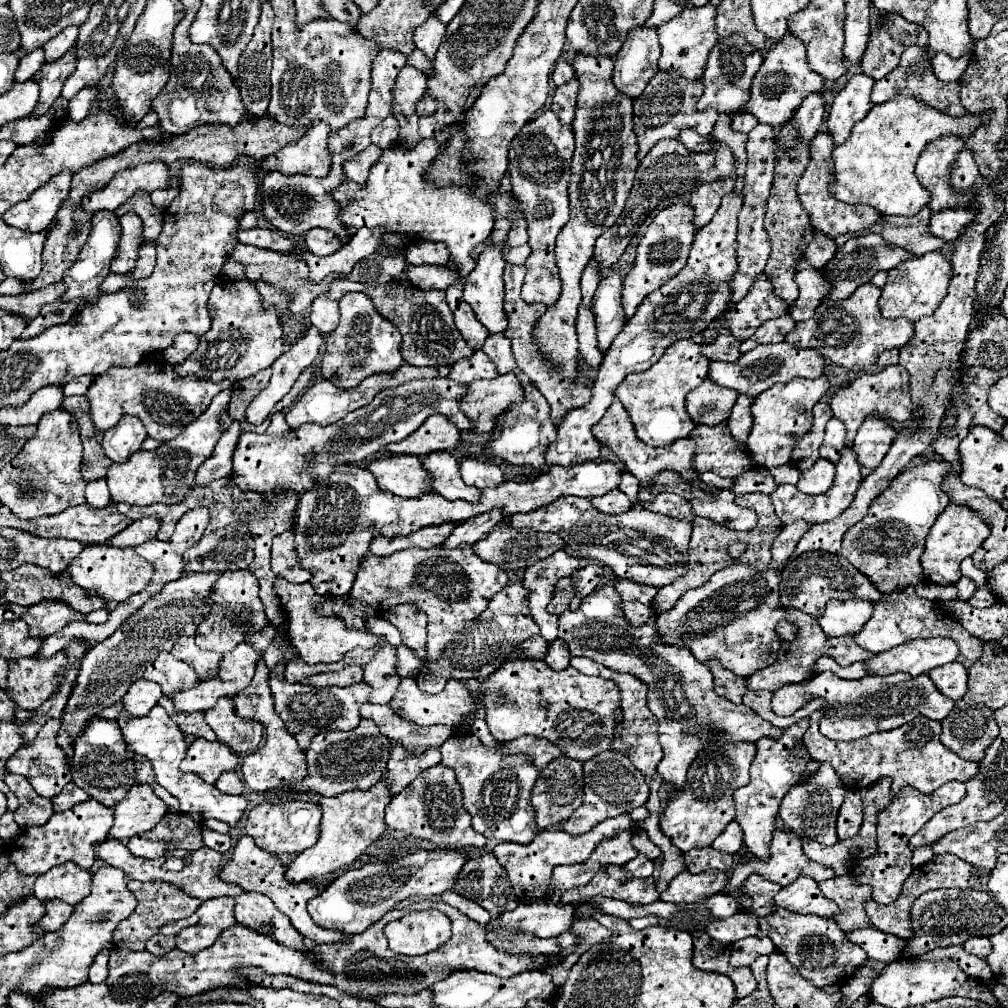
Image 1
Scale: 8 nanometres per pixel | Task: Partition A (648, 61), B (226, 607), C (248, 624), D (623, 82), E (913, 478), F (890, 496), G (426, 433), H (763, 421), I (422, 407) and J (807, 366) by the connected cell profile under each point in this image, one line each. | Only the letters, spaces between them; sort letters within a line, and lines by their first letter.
A D
B C
E F
G
H
I
J

